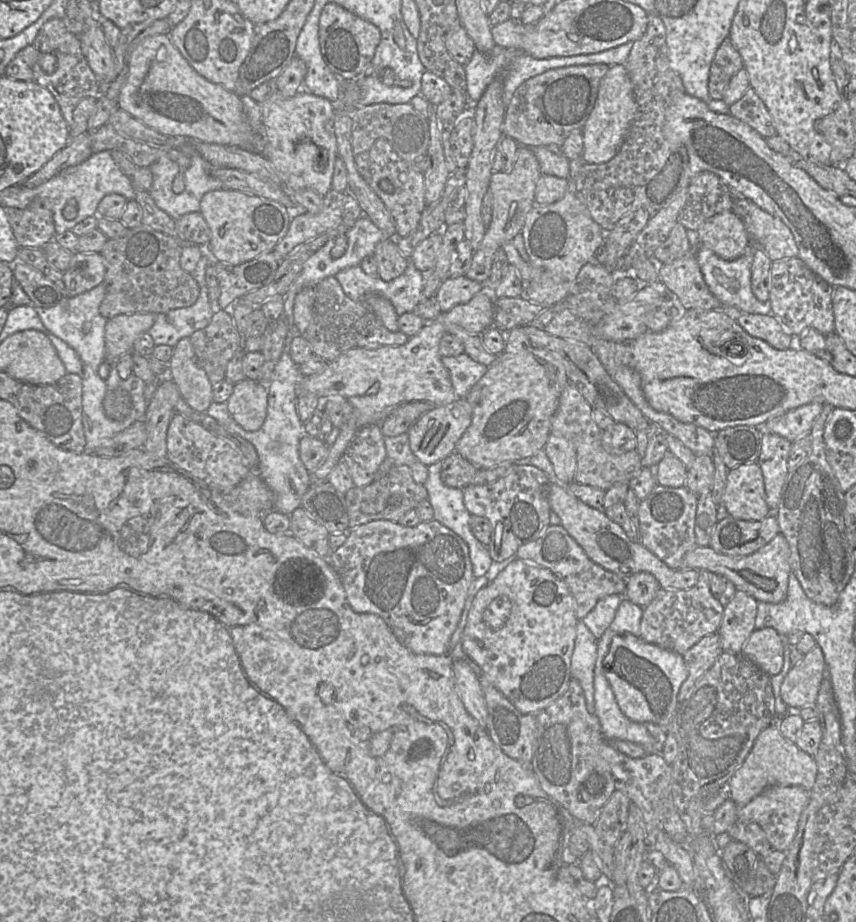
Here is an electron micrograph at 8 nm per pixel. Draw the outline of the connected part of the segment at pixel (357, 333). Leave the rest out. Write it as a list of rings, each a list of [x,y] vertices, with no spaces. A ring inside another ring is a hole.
[[[335,276],[328,277],[313,287],[312,319],[303,337],[309,342],[314,355],[329,363],[353,348],[375,349],[382,346],[399,346],[410,337],[399,331],[388,330],[365,301],[353,301],[344,293]]]

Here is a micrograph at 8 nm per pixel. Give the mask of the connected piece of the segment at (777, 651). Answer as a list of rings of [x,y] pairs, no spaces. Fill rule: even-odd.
[[[756,629],[742,649],[750,659],[769,676],[777,675],[784,666],[784,641],[774,629]]]

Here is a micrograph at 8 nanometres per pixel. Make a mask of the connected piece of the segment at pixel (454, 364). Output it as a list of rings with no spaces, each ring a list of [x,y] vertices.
[[[465,353],[456,357],[442,357],[442,363],[450,375],[458,399],[465,399],[487,372],[487,367],[476,362]]]

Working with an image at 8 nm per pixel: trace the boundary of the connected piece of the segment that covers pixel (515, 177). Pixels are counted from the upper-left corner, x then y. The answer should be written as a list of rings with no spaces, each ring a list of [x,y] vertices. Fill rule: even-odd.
[[[520,145],[516,160],[491,175],[488,192],[491,195],[492,219],[480,245],[474,250],[472,263],[465,277],[482,285],[488,280],[493,258],[500,248],[514,239],[525,224],[527,214],[535,205],[536,186],[542,177],[539,162],[530,148]]]

